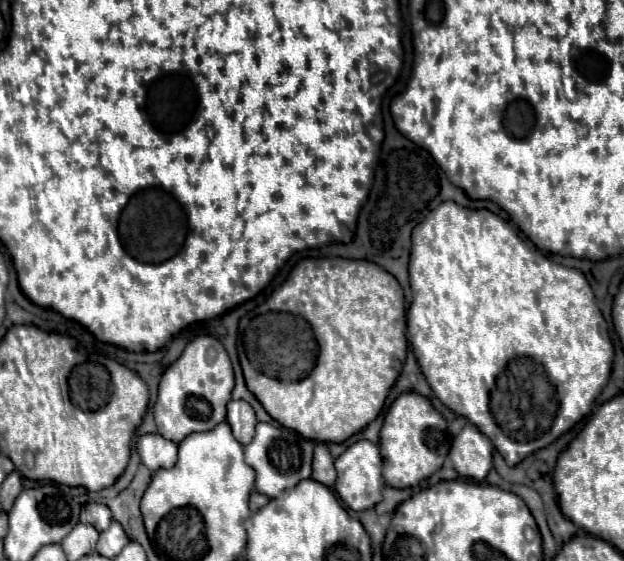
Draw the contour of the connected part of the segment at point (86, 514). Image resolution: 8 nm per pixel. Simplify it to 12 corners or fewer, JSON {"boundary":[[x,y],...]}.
{"boundary":[[87,503],[81,521],[103,531],[111,523],[111,511],[103,503]]}

